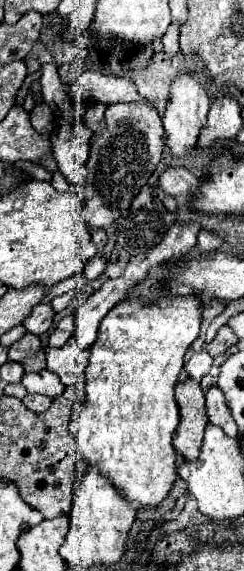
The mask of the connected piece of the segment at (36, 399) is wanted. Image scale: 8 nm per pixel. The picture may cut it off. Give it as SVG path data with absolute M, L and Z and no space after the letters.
M27 394L25 398L23 398L23 404L29 408L29 410L33 410L33 412L45 412L49 406L51 406L51 402L53 402L53 398L49 398L49 396L41 396L41 394Z

